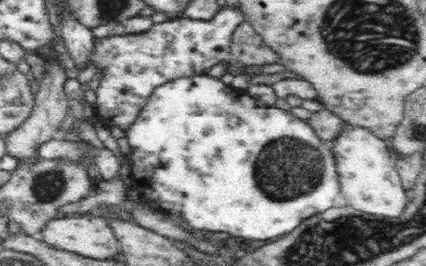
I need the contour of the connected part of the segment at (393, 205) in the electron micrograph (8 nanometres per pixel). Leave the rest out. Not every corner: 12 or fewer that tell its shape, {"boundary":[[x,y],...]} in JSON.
{"boundary":[[364,128],[332,141],[341,199],[387,218],[406,189],[391,146]]}

